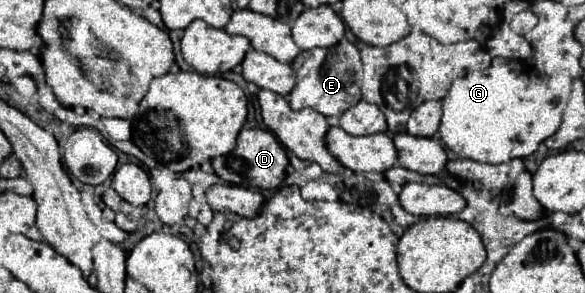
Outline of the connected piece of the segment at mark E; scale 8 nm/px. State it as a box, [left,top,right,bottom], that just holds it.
[289,39,363,117]

